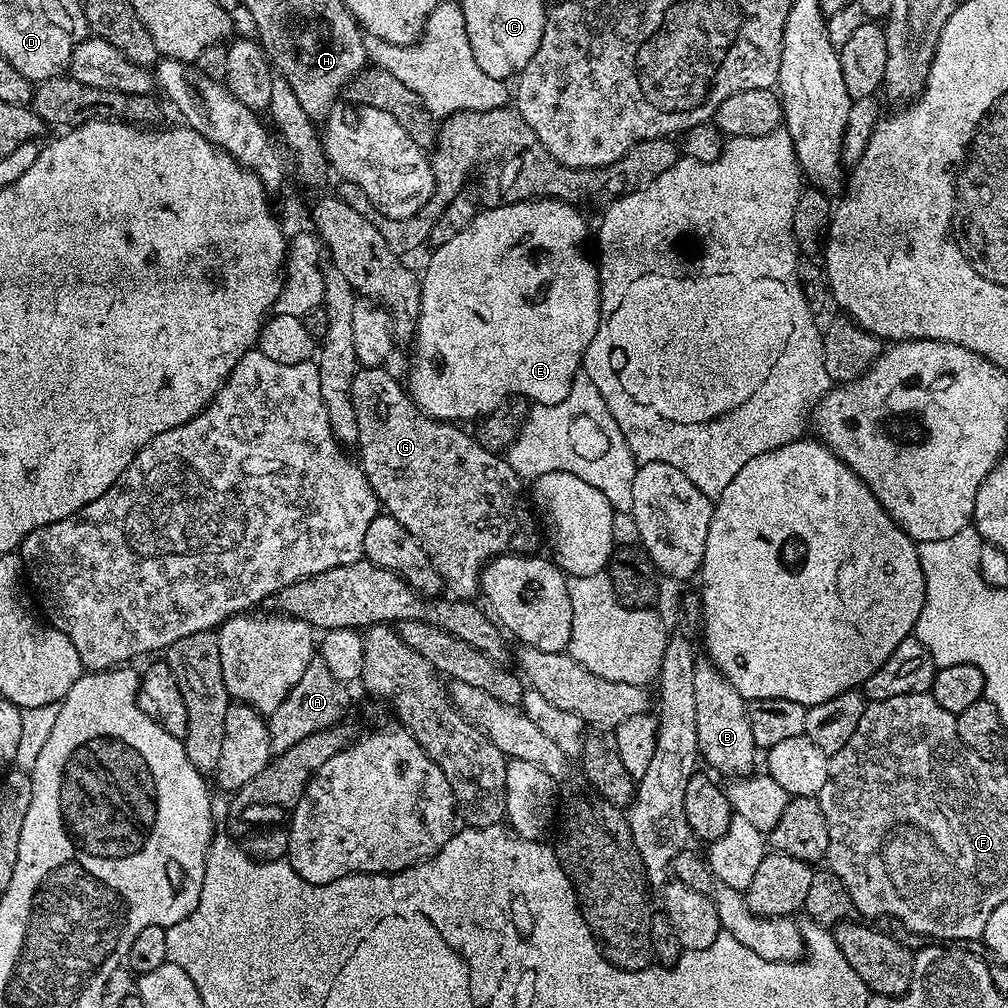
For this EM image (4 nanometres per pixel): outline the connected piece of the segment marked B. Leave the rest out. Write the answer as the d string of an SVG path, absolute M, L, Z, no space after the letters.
M707 658L697 659L694 666L694 706L698 709L698 746L703 763L705 760L727 778L749 775L758 755L754 734L750 734L749 705Z

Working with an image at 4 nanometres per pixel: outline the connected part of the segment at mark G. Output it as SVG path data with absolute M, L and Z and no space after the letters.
M360 366L356 370L356 376L353 378L352 385L349 388L348 396L352 400L354 418L357 419L357 438L355 443L358 447L360 446L358 463L363 468L364 476L370 482L370 486L374 490L377 500L380 501L383 511L387 515L393 516L398 522L402 522L402 526L406 526L406 530L416 539L418 546L422 546L422 550L426 550L426 558L430 558L434 570L438 570L443 587L445 589L448 587L452 591L449 593L457 600L472 600L480 592L480 573L488 561L493 560L496 556L532 554L539 549L536 547L542 544L542 536L538 531L537 517L526 499L526 488L522 483L522 478L510 467L503 455L490 450L482 450L482 446L478 446L475 435L468 433L467 436L460 429L463 427L457 426L452 422L441 422L420 411L411 396L409 396L407 387L401 381L399 384L387 370L388 368L384 366L377 368Z

